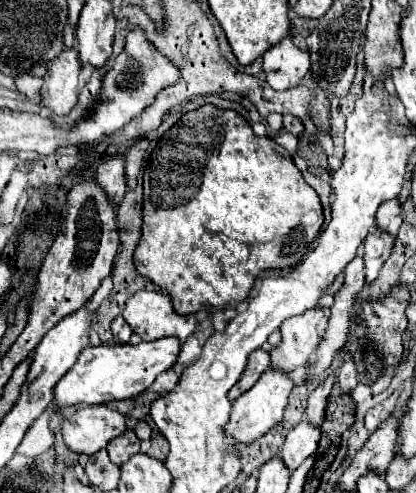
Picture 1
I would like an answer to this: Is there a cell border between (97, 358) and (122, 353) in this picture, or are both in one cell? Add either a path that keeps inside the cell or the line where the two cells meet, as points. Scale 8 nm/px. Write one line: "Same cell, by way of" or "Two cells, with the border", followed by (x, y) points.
Same cell, by way of (111, 361)

